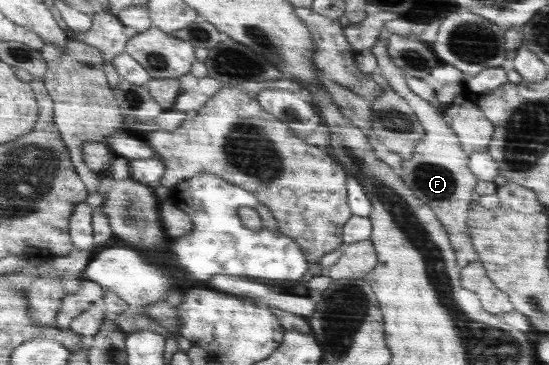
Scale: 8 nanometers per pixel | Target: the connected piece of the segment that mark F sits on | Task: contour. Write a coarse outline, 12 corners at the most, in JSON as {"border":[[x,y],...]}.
{"border":[[387,52],[382,78],[424,129],[400,175],[434,209],[462,270],[479,258],[469,231],[477,177],[442,109],[417,96]]}

